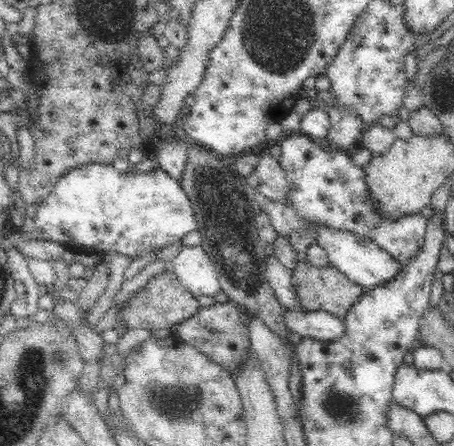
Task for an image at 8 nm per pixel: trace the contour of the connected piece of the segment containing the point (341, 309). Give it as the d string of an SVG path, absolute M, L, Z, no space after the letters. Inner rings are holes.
M303 260L295 262L295 266L289 271L291 285L295 287L295 297L299 301L299 308L303 311L325 311L343 319L347 310L363 294L365 288L351 282L341 271L330 264L316 267Z

